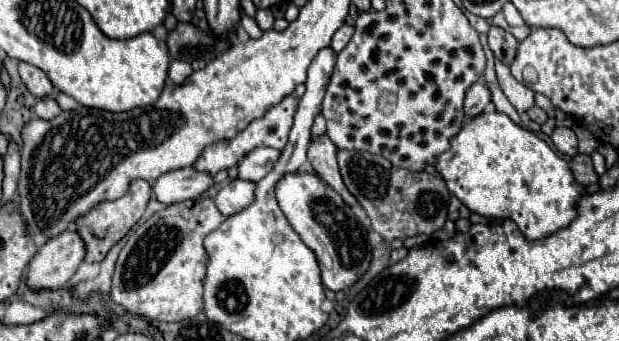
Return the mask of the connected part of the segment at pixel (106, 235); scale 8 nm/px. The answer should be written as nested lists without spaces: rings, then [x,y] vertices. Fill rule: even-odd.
[[[134,180],[130,184],[130,190],[126,196],[114,200],[114,202],[102,202],[96,210],[92,210],[88,216],[78,220],[78,232],[82,234],[86,242],[86,262],[102,262],[108,250],[126,236],[126,232],[140,220],[140,216],[146,210],[146,204],[152,196],[152,184],[148,180]]]

